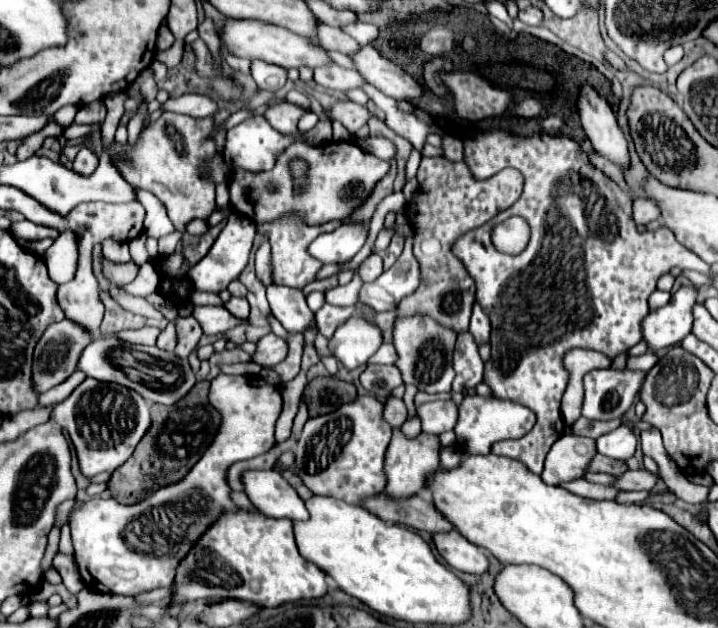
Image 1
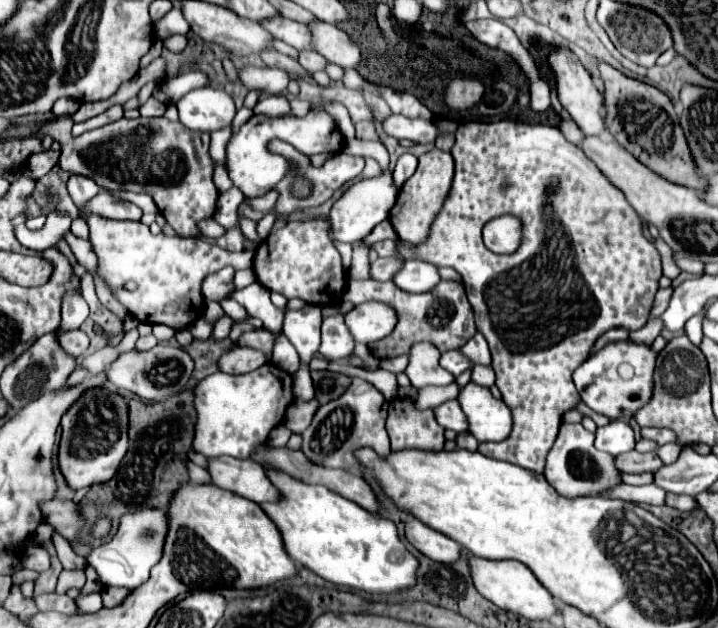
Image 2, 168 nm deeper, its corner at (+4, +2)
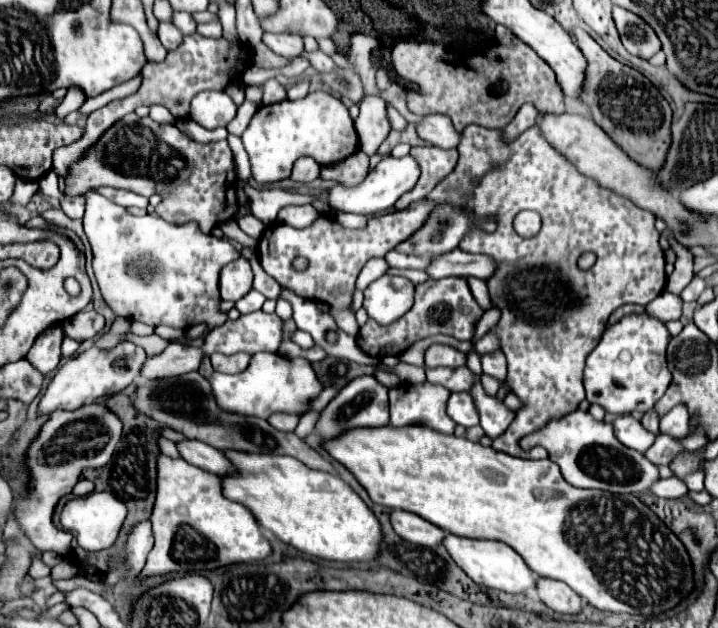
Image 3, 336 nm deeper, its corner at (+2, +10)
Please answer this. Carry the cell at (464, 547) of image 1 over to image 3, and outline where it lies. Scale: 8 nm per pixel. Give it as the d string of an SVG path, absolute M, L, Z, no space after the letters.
M392 511L390 513L390 523L394 527L394 531L404 539L410 541L412 545L420 545L420 547L432 547L432 545L442 545L446 533L428 523L426 519L412 515L408 511Z

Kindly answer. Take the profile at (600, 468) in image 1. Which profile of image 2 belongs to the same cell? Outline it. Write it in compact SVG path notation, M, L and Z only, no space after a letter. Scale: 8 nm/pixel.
M638 451L622 453L616 457L616 461L618 461L618 469L624 469L624 473L642 473L642 471L654 473L664 465L656 451L652 451L652 453L638 453Z

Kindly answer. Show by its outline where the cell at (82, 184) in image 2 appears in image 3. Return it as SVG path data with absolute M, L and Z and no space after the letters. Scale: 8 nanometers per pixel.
M94 189L84 193L86 197L86 213L84 213L84 233L90 241L94 261L92 269L100 287L100 293L108 307L122 317L132 321L142 321L146 325L170 325L176 329L190 329L198 323L208 323L208 327L220 327L226 321L226 313L218 311L220 293L218 293L218 275L220 269L236 261L240 251L230 245L226 239L218 239L214 235L204 235L194 221L184 225L174 225L158 215L136 217L128 213L124 207L108 201Z

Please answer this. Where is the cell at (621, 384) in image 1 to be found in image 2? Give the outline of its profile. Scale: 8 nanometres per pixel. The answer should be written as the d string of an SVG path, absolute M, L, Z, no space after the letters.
M630 339L608 343L604 349L590 355L574 371L574 385L582 401L592 411L606 415L612 421L622 417L634 417L636 411L648 405L648 401L652 399L656 357L658 353L644 343L634 343Z

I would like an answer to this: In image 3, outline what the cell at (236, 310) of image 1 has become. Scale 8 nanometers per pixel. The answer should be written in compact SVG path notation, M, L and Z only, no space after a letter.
M250 291L248 295L244 295L240 301L236 301L236 309L242 313L242 315L246 315L246 313L254 313L254 311L258 311L262 305L264 305L264 301L266 301L266 297L262 295L262 293L258 293L258 291Z

